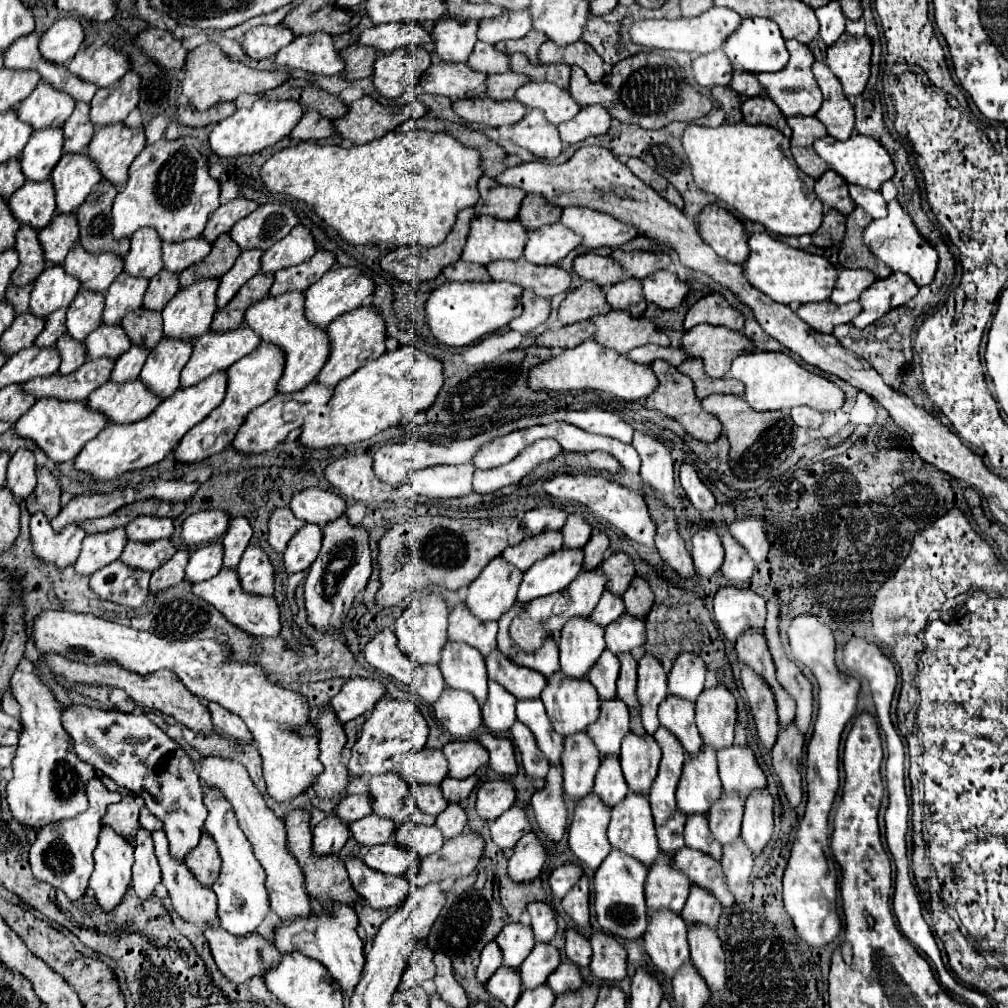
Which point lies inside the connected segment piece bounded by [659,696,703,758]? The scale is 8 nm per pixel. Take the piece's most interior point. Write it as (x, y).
(678, 715)

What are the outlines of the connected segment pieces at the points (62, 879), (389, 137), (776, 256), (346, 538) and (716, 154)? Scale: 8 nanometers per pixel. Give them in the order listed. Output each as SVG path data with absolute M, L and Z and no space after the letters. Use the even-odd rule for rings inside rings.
M91 778L85 784L85 792L89 798L89 808L81 812L79 816L65 818L65 820L43 826L35 834L35 840L31 842L31 850L29 850L29 862L31 862L33 876L41 882L47 882L63 890L71 900L79 900L87 890L87 882L93 872L93 850L95 850L97 836L101 830L101 818L107 810L107 804L119 802L119 792L109 792L101 784L99 778Z
M411 130L405 134L387 132L383 138L347 148L339 144L299 142L297 146L273 154L261 170L261 178L269 192L291 194L307 202L319 218L333 226L351 244L385 246L391 242L395 246L419 244L427 248L439 246L447 238L447 232L451 232L457 214L463 208L477 204L477 182L481 176L481 156L475 148L463 146L445 132L427 130Z
M767 232L751 234L749 246L751 246L751 256L749 256L749 262L745 264L745 278L763 294L767 294L771 300L779 304L787 304L791 308L807 302L829 300L835 288L839 270L827 258L805 252L801 248L793 248L773 238Z
M347 514L323 526L323 546L319 556L309 566L305 578L305 604L307 620L321 632L333 632L343 626L343 618L353 606L355 596L367 586L371 576L371 550L369 532L363 526L353 526Z
M689 124L683 134L683 148L689 156L695 184L699 184L701 190L715 194L719 200L723 200L729 208L739 212L741 216L763 224L767 230L781 234L781 236L801 236L801 234L813 234L823 220L823 204L815 196L815 180L807 176L803 170L799 170L797 162L793 160L789 138L783 136L773 126L765 124L721 124L717 128L709 126L697 126Z

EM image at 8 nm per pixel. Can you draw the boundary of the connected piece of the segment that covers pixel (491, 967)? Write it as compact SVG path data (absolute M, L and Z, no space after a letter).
M495 940L487 942L487 946L481 952L481 964L477 966L477 980L487 982L501 964L503 964L503 954L499 946L495 944Z

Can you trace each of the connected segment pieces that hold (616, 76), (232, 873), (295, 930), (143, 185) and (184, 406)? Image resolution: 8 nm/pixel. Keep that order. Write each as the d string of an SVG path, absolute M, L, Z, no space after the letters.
M661 50L639 52L617 62L615 66L607 68L605 80L601 82L591 82L579 66L573 66L569 92L581 106L601 104L611 112L613 118L627 124L639 124L643 128L665 128L671 122L693 122L697 118L707 116L713 108L713 100L703 96L697 88L693 88L687 82L685 72L679 68L679 64Z
M205 788L203 802L209 810L205 830L211 832L219 848L219 856L223 860L219 878L213 884L213 892L217 894L217 914L219 914L221 926L227 932L237 934L237 936L251 934L257 930L257 926L263 922L263 918L271 910L269 896L265 890L265 872L261 864L255 860L249 840L243 836L243 832L239 832L235 814L231 812L231 806L227 804L227 800L223 800L223 796L219 796L219 792L215 792L213 788Z
M331 902L331 906L327 906L327 910L319 910L307 918L277 922L273 940L281 954L297 950L297 952L303 952L305 956L311 956L311 958L319 960L321 964L325 964L329 974L341 984L343 992L351 992L355 988L355 982L359 982L359 976L361 976L361 970L365 964L363 940L357 934L357 926L359 926L359 920L357 920L353 906Z
M161 138L159 142L145 146L143 152L129 166L129 180L117 192L111 208L113 236L119 240L123 236L133 236L135 230L143 226L153 226L159 232L161 240L189 240L189 236L199 236L203 232L215 208L219 208L219 182L209 174L209 164L201 150L195 146L187 146L183 138Z
M227 370L211 374L207 380L179 388L173 396L165 398L155 412L151 412L147 418L131 424L113 424L109 422L89 444L79 452L75 458L75 468L93 476L95 480L113 480L129 470L147 468L151 464L157 464L171 452L179 440L195 426L199 424L207 414L211 414L213 408L217 408L225 398L227 388Z

